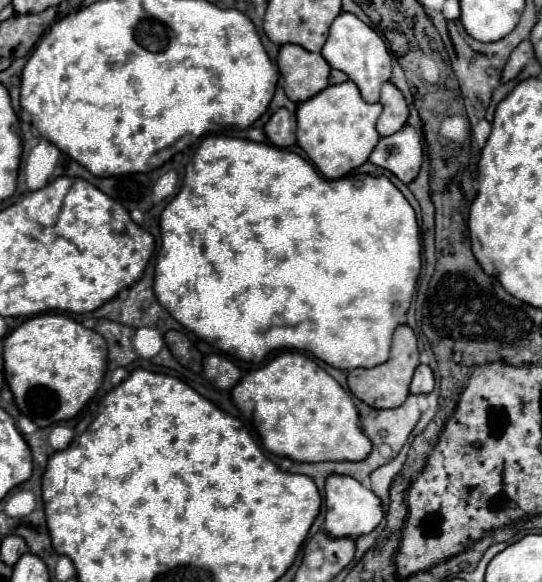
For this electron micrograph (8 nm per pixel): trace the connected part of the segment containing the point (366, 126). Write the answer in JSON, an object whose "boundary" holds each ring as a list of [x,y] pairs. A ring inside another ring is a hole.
{"boundary":[[[353,81],[329,85],[321,93],[313,95],[309,101],[299,103],[297,143],[327,179],[339,179],[349,171],[361,167],[369,159],[373,147],[379,141],[375,123],[379,119],[381,109],[383,107],[379,103],[365,103]]]}

